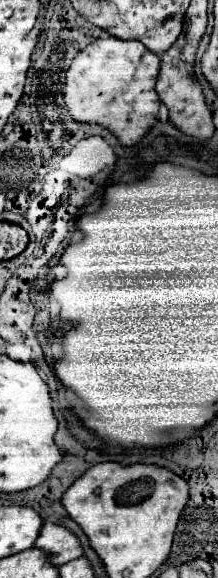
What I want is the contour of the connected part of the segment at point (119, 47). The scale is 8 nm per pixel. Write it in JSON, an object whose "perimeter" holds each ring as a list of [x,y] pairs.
{"perimeter":[[[99,37],[93,43],[89,43],[83,51],[79,51],[67,69],[63,97],[65,97],[69,117],[77,123],[101,125],[109,129],[123,147],[133,147],[151,131],[151,125],[157,119],[161,107],[161,101],[155,93],[157,75],[159,75],[159,57],[147,51],[143,43],[119,41],[115,37]]]}

